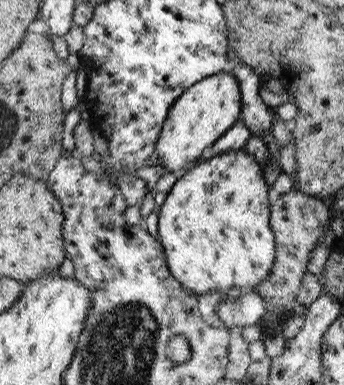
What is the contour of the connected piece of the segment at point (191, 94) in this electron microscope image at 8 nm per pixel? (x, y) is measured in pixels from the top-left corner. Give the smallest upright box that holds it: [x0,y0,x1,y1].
[154,71,241,175]

